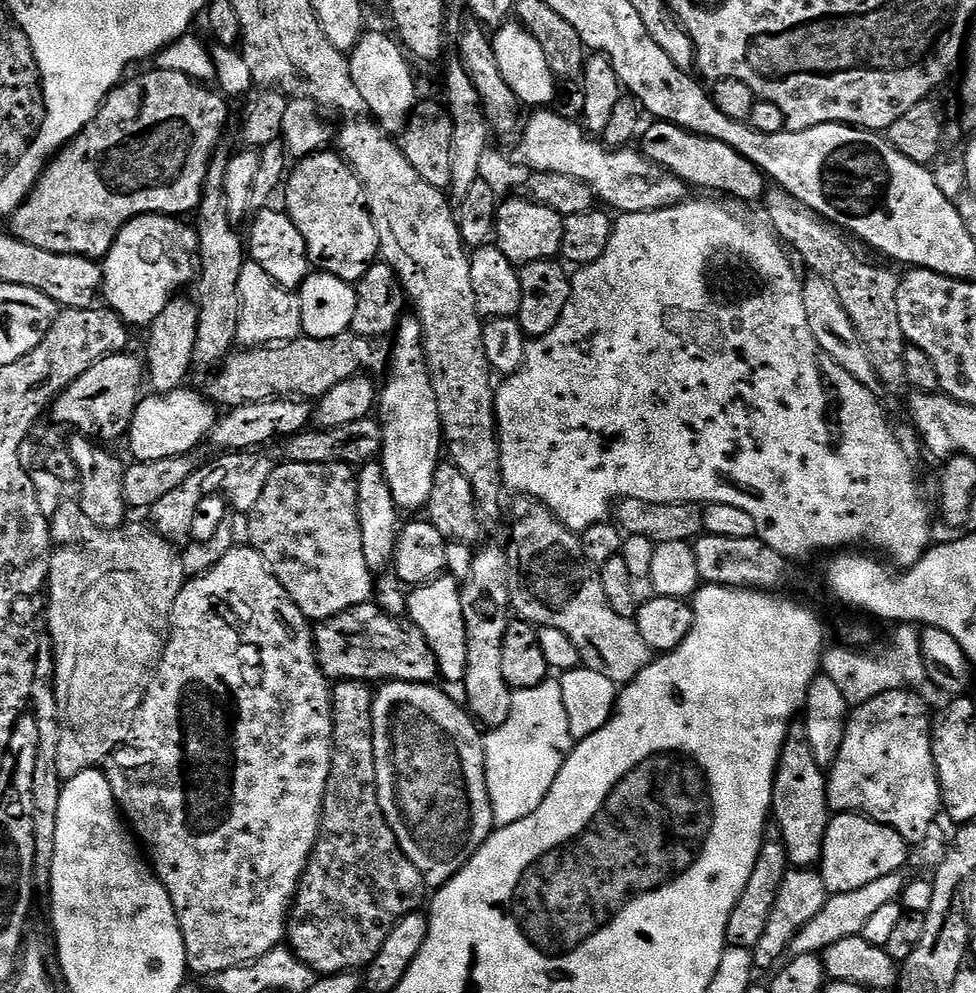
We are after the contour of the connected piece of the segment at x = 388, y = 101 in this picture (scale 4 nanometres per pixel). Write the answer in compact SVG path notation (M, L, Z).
M365 31L364 37L348 56L348 65L354 78L354 86L358 86L358 94L362 94L365 109L379 121L385 132L396 134L403 129L408 117L412 115L418 97L416 80L412 77L411 66L408 65L409 57L403 47L389 36L384 32Z

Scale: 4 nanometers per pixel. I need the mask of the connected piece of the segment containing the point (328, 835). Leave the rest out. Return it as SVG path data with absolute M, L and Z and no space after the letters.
M359 680L337 683L332 690L334 738L332 769L324 795L322 829L288 914L287 947L320 976L356 972L374 962L386 934L424 900L422 874L406 858L378 802L374 738L373 689Z

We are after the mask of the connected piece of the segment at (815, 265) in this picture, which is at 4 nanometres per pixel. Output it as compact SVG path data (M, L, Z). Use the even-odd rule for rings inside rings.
M772 190L767 193L768 220L771 231L793 253L804 259L804 264L811 275L820 276L838 294L842 310L850 314L854 330L864 344L866 354L874 366L881 385L889 384L892 388L905 387L906 366L904 350L906 341L902 334L902 322L898 322L898 298L896 291L900 285L897 273L888 268L879 268L868 260L863 260L852 249L853 241L841 229L821 220L815 213L797 205L789 192Z

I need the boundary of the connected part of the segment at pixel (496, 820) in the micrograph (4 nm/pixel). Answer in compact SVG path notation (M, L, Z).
M559 679L543 680L533 688L513 691L504 723L484 736L484 769L493 825L505 828L538 810L558 778L558 770L572 753L574 741Z

